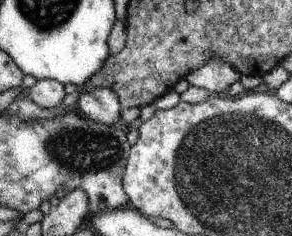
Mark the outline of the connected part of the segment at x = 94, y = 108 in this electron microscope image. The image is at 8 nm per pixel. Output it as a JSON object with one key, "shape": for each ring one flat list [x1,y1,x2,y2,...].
{"shape":[[105,87,79,89,78,102,75,106,85,118,111,127,117,126,121,116,121,105,117,93]]}

